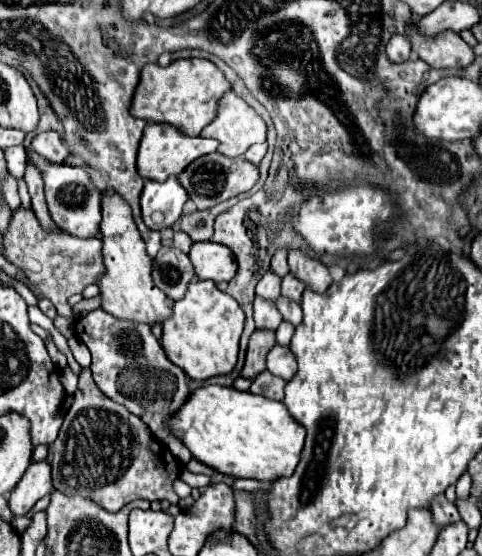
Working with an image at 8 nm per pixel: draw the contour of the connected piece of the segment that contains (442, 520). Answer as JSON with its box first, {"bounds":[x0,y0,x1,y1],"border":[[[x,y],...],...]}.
{"bounds":[431,495,461,527],"border":[[[437,495],[433,501],[431,501],[431,511],[433,511],[433,519],[439,527],[445,527],[449,523],[455,523],[455,521],[461,521],[459,513],[457,513],[457,507],[447,501],[445,495]]]}

